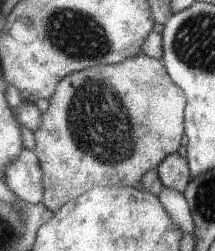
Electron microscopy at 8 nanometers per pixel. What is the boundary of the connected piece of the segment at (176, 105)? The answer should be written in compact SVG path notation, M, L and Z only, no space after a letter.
M140 54L137 57L132 57L126 61L119 62L115 65L98 65L90 67L88 70L69 74L60 82L60 86L49 98L50 106L44 111L43 122L41 128L35 130L34 136L36 148L33 150L40 161L40 166L43 172L44 194L42 203L44 203L53 213L61 206L66 205L70 201L74 201L84 193L88 193L90 189L96 187L133 187L136 182L140 182L142 177L149 172L150 169L157 169L158 165L165 160L169 154L176 153L180 144L182 144L182 136L184 136L184 106L188 104L188 96L184 96L182 87L173 81L169 75L169 71L165 69L165 63L162 60L150 58L145 54Z

